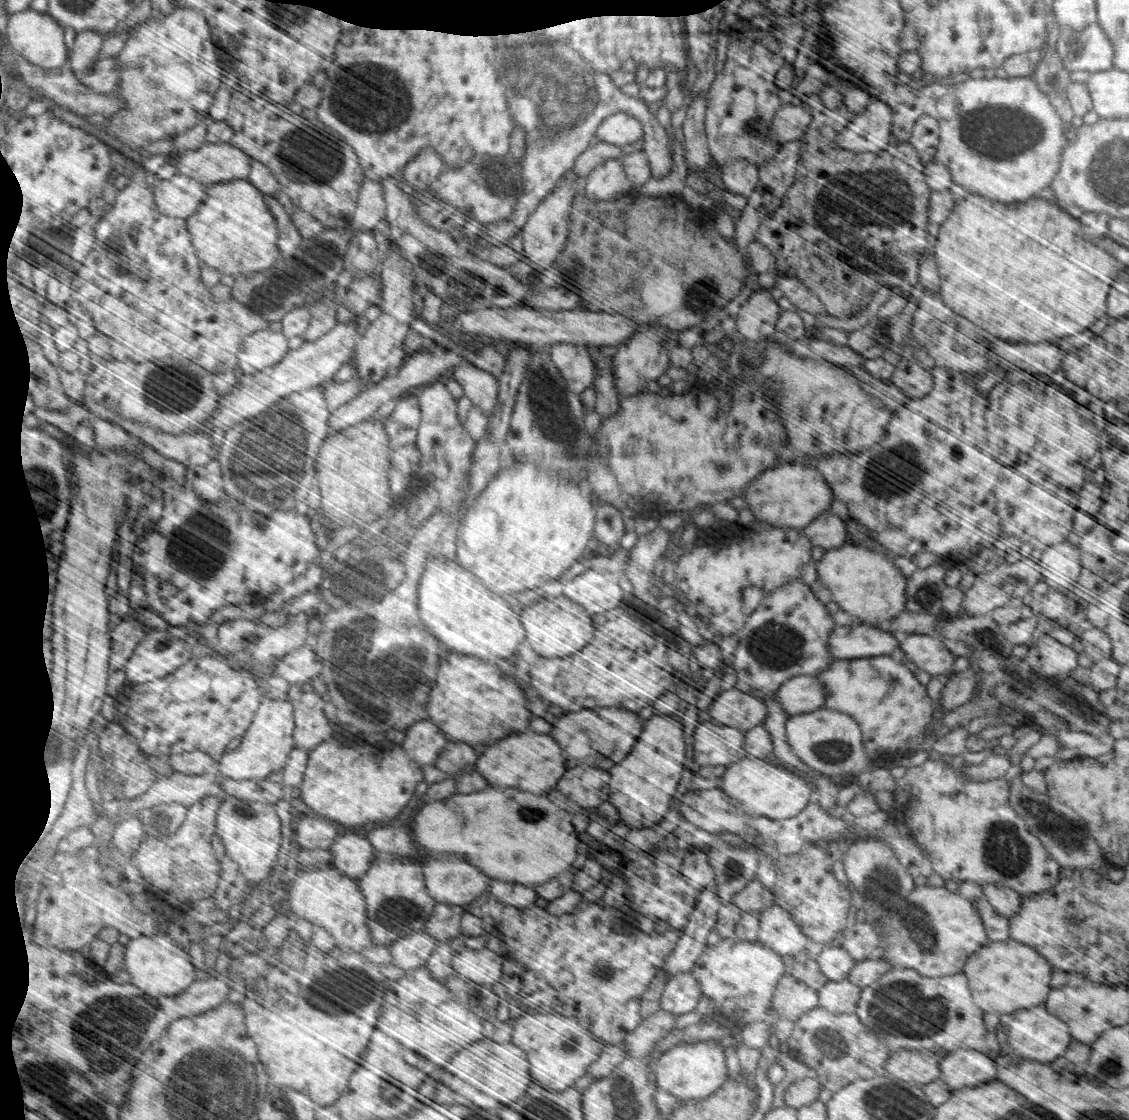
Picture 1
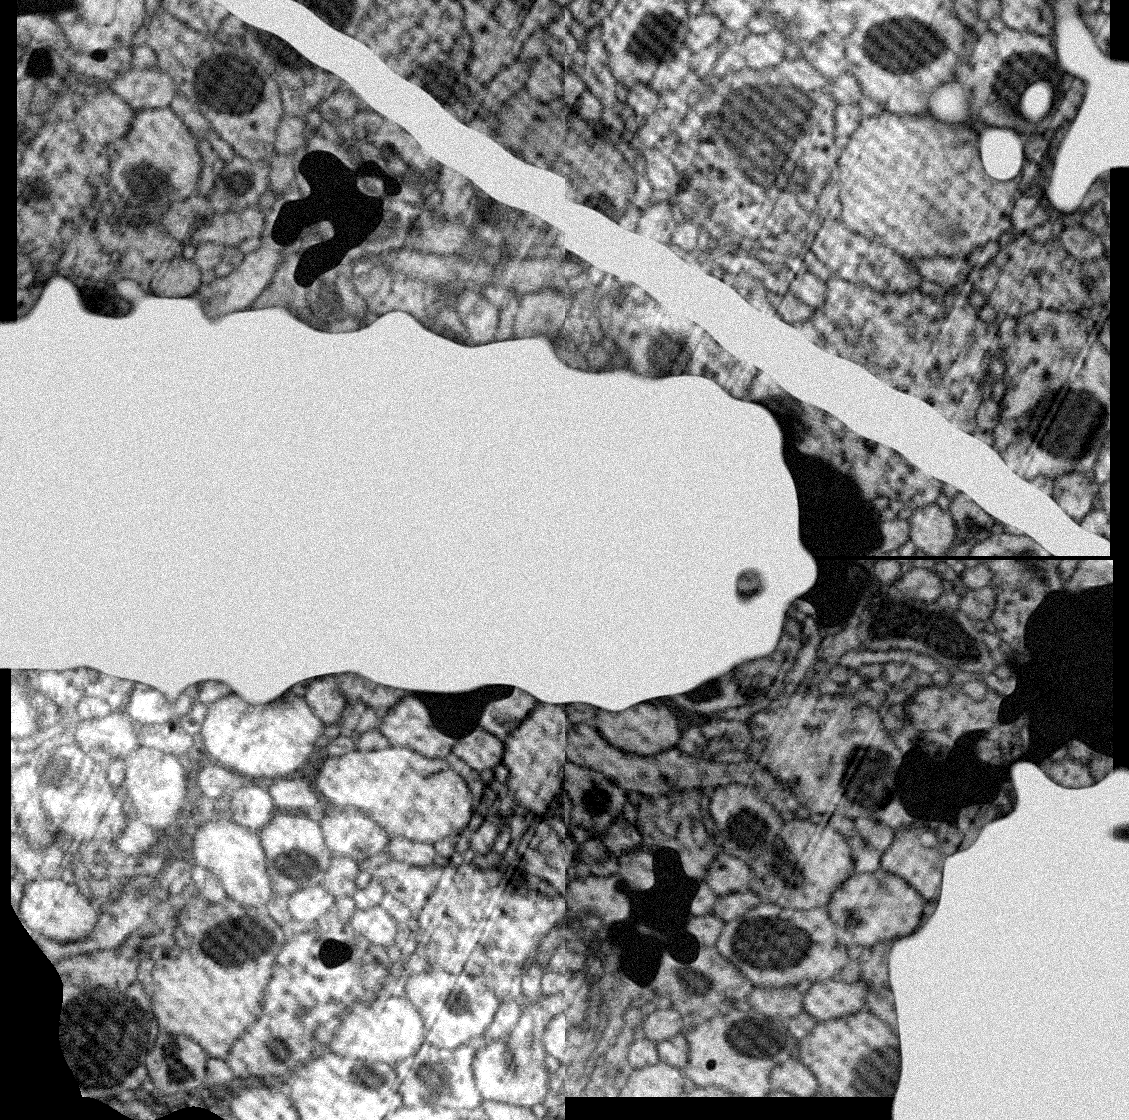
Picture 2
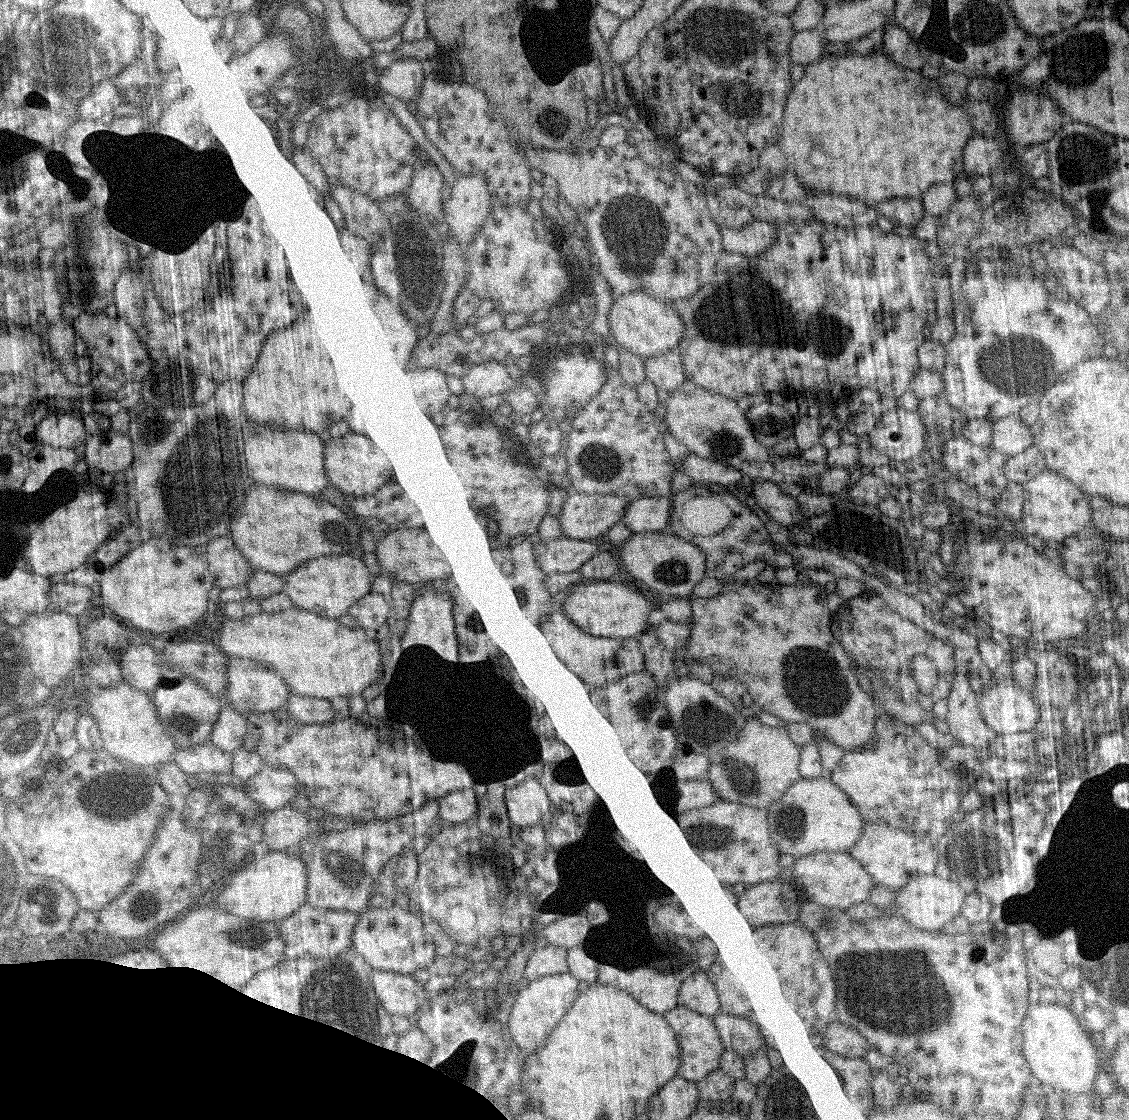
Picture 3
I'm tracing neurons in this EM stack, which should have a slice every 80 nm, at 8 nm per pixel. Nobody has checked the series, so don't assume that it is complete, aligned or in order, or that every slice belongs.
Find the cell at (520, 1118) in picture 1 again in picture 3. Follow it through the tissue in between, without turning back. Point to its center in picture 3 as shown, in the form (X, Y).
(311, 933)

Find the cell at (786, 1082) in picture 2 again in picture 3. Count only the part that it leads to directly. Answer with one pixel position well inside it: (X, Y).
(699, 994)

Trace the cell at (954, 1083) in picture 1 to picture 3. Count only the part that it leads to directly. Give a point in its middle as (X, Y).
(765, 905)

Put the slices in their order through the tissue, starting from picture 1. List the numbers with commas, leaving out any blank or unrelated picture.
1, 2, 3

